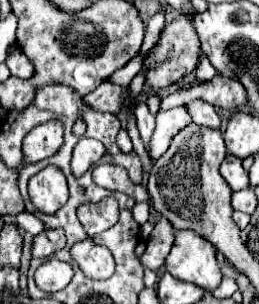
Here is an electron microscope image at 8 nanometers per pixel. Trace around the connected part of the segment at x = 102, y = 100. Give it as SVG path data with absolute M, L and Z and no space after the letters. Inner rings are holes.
M104 81L102 85L98 85L98 89L94 89L84 97L84 103L88 103L88 107L92 107L94 111L118 113L122 105L122 97L124 97L122 87L114 87L108 81Z

